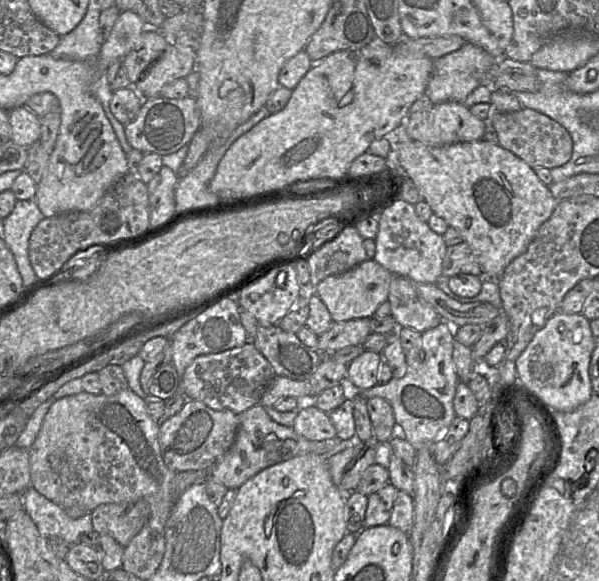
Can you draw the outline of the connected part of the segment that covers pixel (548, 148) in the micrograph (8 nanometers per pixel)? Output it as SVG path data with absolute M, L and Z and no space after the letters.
M526 107L515 112L492 112L491 122L501 147L509 150L532 168L549 170L564 165L572 156L572 138L568 131L548 116Z

